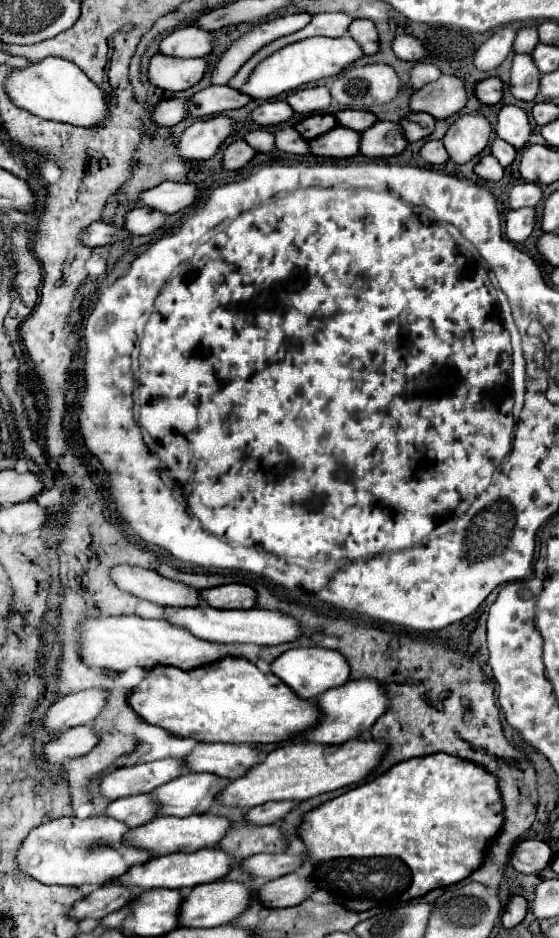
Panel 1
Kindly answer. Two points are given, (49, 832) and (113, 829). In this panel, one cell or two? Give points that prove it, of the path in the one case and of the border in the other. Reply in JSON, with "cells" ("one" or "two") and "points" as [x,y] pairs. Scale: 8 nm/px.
{"cells":"one","points":[[81,834]]}

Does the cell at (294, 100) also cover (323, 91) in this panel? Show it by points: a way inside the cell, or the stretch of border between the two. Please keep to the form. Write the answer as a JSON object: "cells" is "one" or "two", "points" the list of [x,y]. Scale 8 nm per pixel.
{"cells":"one","points":[[299,104]]}

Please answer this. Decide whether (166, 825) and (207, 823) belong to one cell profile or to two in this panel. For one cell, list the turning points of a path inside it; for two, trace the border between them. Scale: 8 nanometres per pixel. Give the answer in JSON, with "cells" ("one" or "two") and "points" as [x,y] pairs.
{"cells":"one","points":[[187,827]]}

